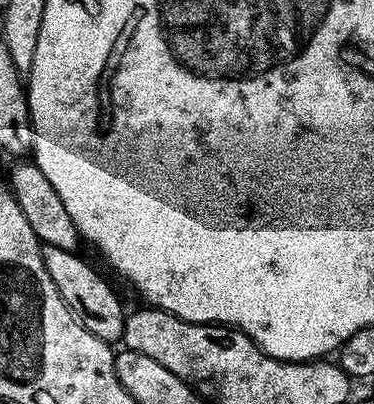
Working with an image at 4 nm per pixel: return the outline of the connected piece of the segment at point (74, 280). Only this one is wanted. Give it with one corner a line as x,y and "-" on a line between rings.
49,244
41,247
42,262
46,266
46,274
50,274
50,282
58,290
60,297
66,302
66,306
76,316
76,319
94,334
94,338
102,338
107,344
115,345
124,339
124,317
126,307
120,301
120,296
100,277
96,268
91,268
80,257
79,251
61,250
59,246

